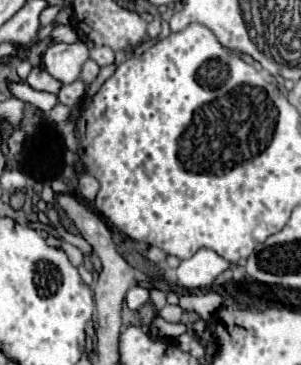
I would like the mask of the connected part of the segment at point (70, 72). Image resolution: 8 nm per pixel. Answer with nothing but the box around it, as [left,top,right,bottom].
[43,43,89,83]

